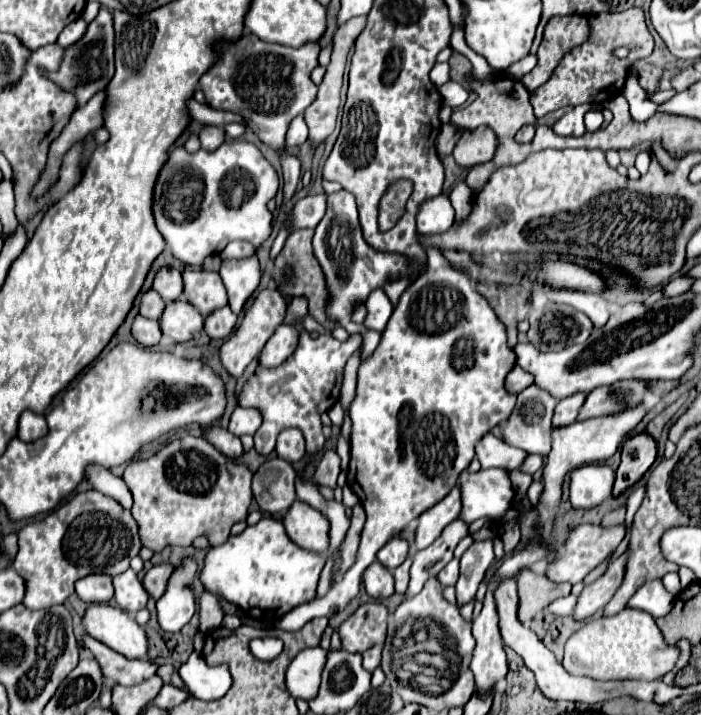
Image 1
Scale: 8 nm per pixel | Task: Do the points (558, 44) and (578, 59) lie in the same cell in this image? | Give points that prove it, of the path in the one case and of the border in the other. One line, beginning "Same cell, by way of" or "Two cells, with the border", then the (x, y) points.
Two cells, with the border (553, 75), (559, 62), (562, 62), (563, 56), (572, 52), (573, 48), (577, 48), (577, 46), (586, 42), (590, 34)

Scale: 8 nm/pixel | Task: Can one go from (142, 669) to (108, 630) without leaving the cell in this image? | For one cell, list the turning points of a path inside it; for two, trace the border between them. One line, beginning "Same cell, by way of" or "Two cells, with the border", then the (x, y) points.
Two cells, with the border (84, 633), (106, 644), (111, 650), (118, 652), (129, 660), (147, 658)

